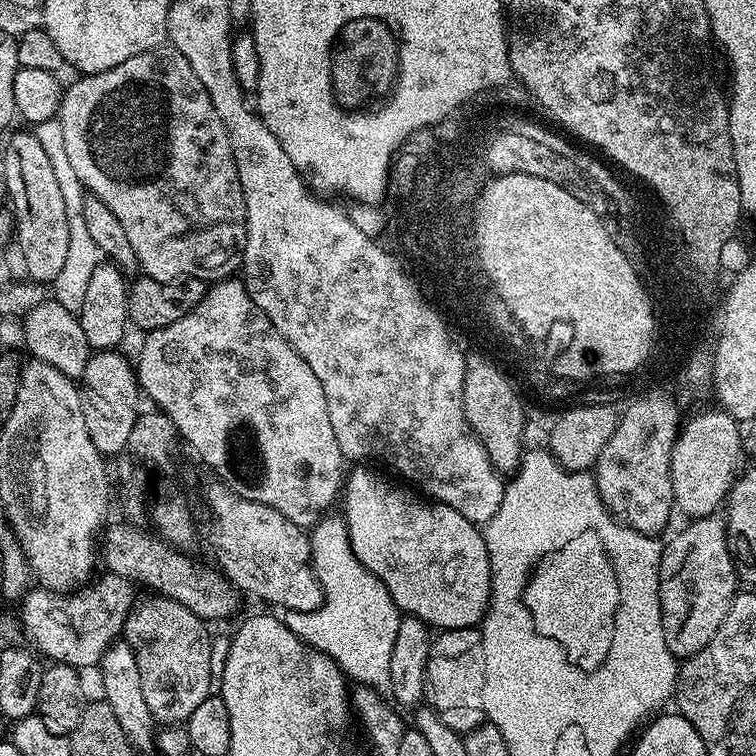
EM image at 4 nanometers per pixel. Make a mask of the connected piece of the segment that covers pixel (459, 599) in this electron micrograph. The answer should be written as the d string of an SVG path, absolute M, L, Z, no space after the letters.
M371 467L353 468L356 469L347 473L342 485L342 515L358 562L386 586L404 616L418 618L432 630L476 628L488 613L488 600L492 596L492 571L483 531L462 518L458 510L437 504L399 483L391 484L386 477L371 472L368 469Z

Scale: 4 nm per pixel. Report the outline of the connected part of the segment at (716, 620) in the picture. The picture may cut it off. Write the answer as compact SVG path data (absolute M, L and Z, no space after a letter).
M723 515L695 517L669 544L663 545L660 554L660 609L664 641L673 656L687 658L698 654L698 650L714 638L718 626L722 626L722 618L726 618L726 610L730 610L730 602L738 595L736 584L736 562L728 546L728 526Z

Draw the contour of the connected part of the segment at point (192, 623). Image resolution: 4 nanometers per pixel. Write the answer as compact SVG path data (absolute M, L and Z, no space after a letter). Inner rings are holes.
M152 594L149 597L149 600L144 600L141 604L139 601L133 607L132 613L128 616L128 621L124 623L122 636L134 650L134 658L138 658L138 675L142 678L142 694L146 697L146 706L150 706L150 714L161 725L180 726L188 721L190 714L194 714L194 709L213 691L210 686L210 650L212 649L213 637L211 635L208 636L209 625L205 621L199 620L190 610L186 610L186 606L182 606L178 602L174 602L168 599L168 597L159 594Z

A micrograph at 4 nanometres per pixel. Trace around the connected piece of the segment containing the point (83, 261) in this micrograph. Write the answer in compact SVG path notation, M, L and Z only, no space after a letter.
M59 117L50 119L35 125L34 128L38 142L42 145L42 150L46 153L46 158L53 167L53 173L57 179L58 187L61 190L62 200L65 203L66 222L69 227L69 249L66 253L65 265L62 266L61 273L52 283L52 296L66 310L79 313L82 308L83 299L86 298L87 284L90 283L91 275L103 261L103 256L95 245L94 238L87 231L85 218L85 198L88 195L78 178L78 174L71 168L70 158L67 157L66 146L63 145L62 124Z

